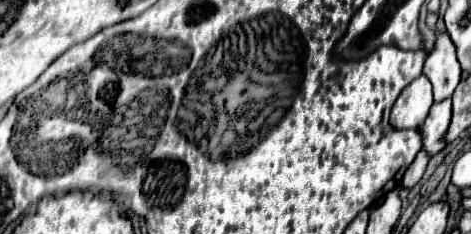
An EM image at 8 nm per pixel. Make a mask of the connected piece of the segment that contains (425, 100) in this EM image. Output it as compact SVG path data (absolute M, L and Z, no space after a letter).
M419 76L397 98L397 102L391 110L391 120L389 122L395 130L421 128L421 124L425 122L425 116L429 114L431 104L433 104L431 84L425 76Z

